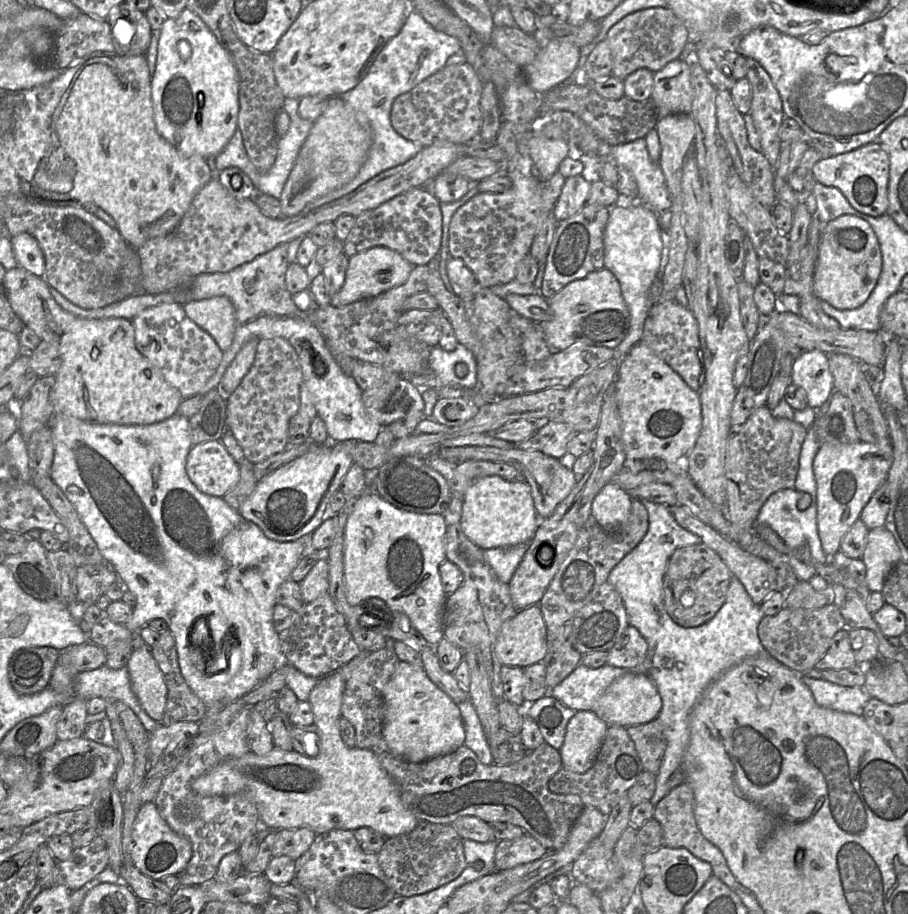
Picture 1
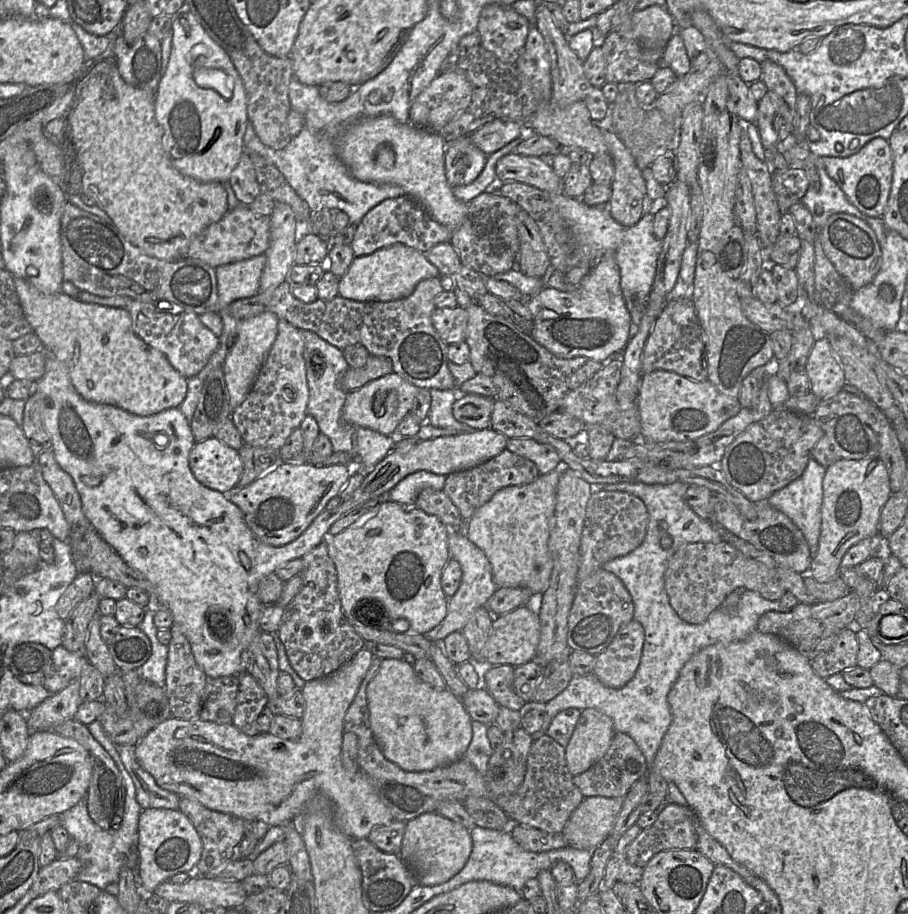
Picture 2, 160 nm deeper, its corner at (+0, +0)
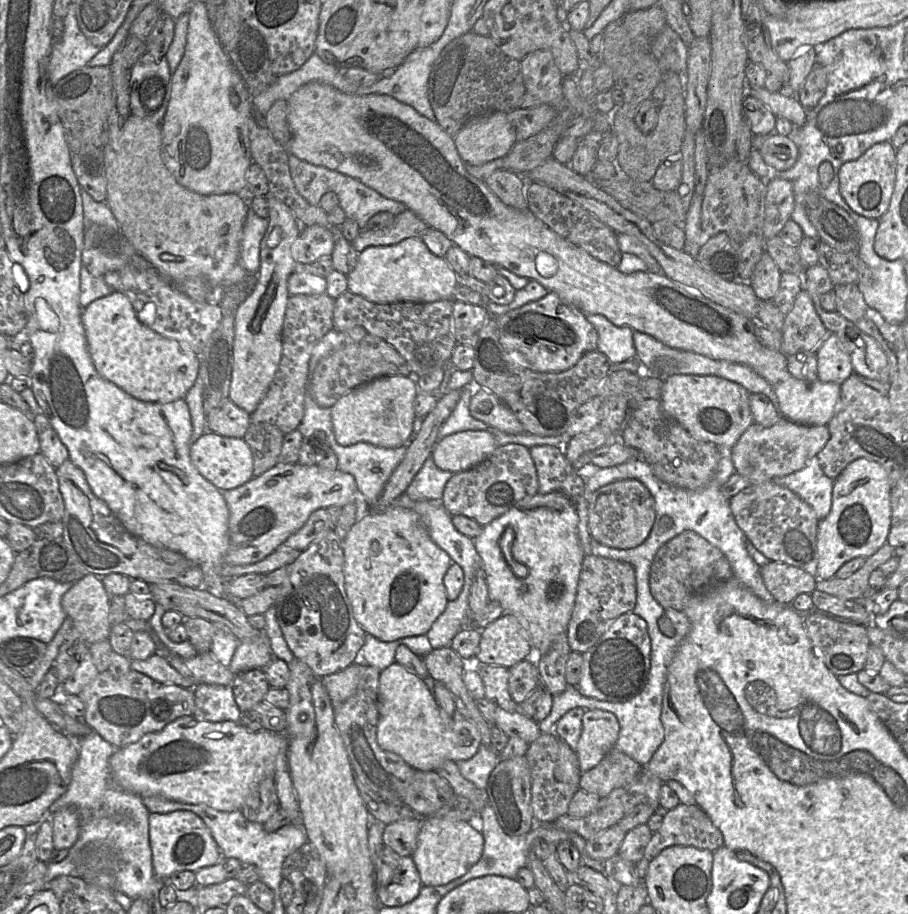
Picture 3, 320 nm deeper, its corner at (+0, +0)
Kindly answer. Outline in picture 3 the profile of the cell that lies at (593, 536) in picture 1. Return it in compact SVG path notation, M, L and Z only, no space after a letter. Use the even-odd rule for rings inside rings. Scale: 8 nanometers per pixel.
M636 479L619 480L588 494L588 528L591 537L605 546L631 549L642 544L655 523L655 500Z

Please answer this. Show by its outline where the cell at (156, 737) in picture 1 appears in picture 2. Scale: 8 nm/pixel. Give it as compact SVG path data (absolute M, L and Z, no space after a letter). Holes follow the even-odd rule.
M362 648L355 656L334 673L308 681L301 692L305 699L305 711L301 718L302 734L297 740L282 739L268 733L248 736L233 723L218 724L204 721L168 718L154 727L135 746L140 766L149 772L158 786L200 802L205 807L242 818L258 820L271 826L286 826L302 814L307 802L316 794L327 796L334 805L334 824L351 839L367 839L378 826L395 821L389 808L382 802L368 778L361 770L350 772L342 763L344 717L362 683L372 661L373 654Z

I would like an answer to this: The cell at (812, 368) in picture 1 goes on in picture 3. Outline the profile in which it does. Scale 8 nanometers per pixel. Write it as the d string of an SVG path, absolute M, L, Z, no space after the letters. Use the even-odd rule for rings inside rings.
M828 333L815 351L817 357L817 379L821 382L841 384L852 373L853 368L848 353L839 339Z

